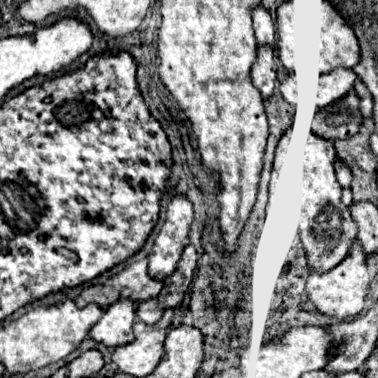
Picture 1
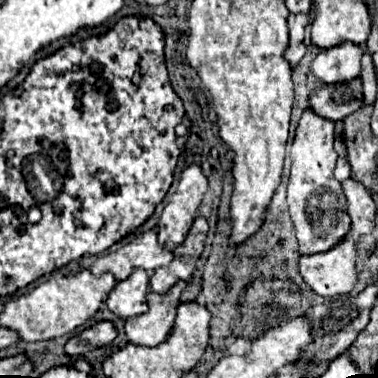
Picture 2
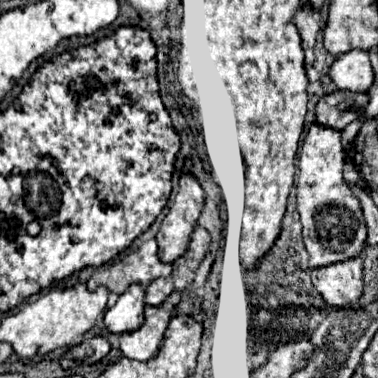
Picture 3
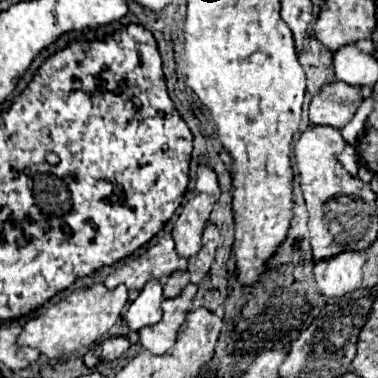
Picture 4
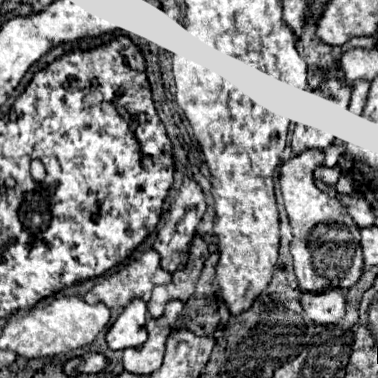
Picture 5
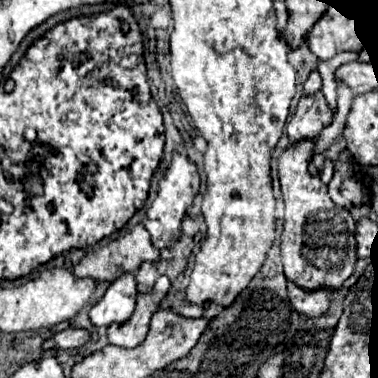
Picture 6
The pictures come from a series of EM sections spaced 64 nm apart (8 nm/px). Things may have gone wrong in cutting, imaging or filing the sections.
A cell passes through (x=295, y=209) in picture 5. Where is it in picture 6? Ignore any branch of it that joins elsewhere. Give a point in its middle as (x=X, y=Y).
(x=319, y=250)

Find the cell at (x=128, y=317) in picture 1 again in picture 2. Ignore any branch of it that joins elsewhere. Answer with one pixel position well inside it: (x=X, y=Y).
(x=129, y=297)

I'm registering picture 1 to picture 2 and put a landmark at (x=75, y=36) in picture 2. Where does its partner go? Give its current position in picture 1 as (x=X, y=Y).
(x=48, y=71)

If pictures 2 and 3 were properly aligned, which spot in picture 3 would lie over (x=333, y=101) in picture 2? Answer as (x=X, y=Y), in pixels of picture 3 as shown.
(x=342, y=108)

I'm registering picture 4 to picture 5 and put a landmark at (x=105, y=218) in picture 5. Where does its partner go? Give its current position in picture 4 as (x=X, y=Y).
(x=122, y=204)

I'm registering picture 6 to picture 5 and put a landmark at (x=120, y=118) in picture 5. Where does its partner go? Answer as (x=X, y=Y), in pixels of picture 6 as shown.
(x=116, y=99)

